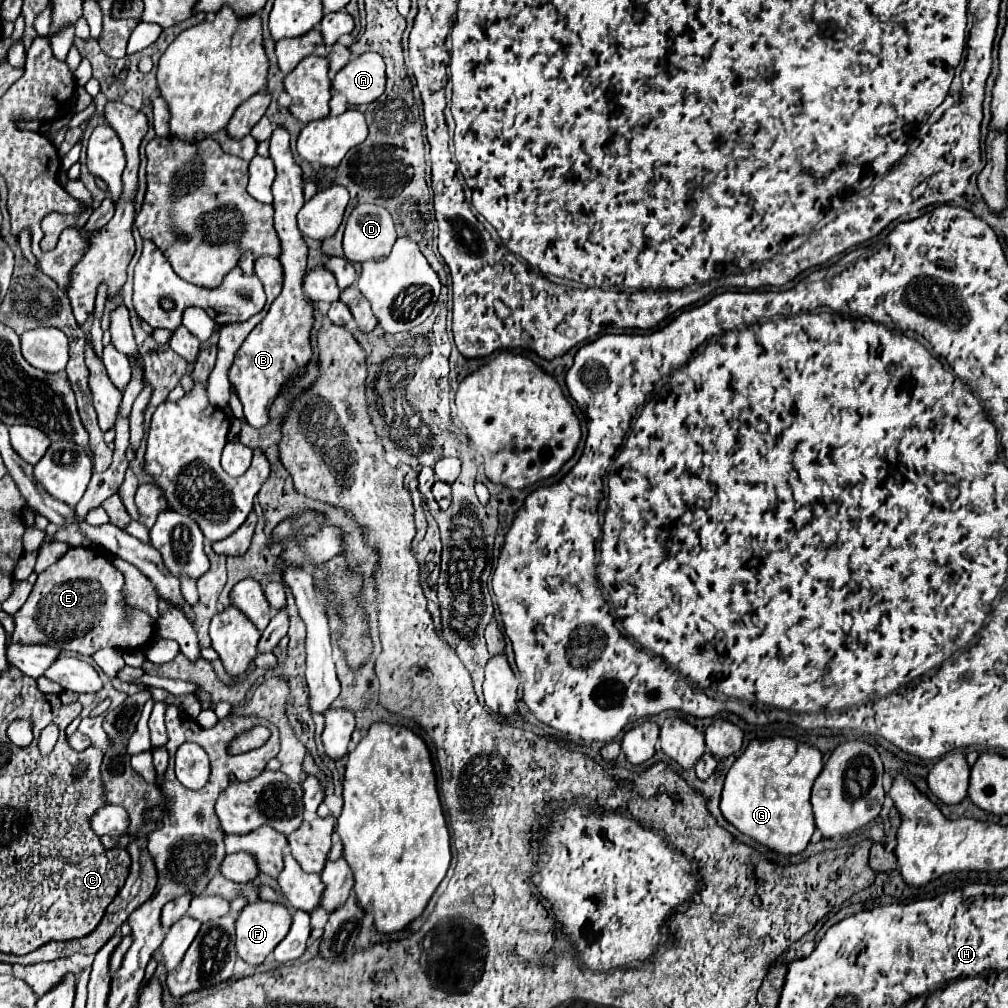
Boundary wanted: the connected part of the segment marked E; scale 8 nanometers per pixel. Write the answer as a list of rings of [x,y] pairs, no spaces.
[[[75,547],[65,553],[59,563],[53,563],[43,573],[39,573],[39,579],[33,585],[33,591],[25,605],[13,615],[15,619],[15,631],[11,635],[13,643],[39,643],[39,645],[53,645],[63,651],[77,651],[81,655],[93,655],[99,649],[105,647],[117,647],[117,649],[141,649],[149,645],[153,637],[151,625],[147,625],[147,617],[135,617],[135,621],[127,621],[127,613],[121,613],[123,605],[119,605],[119,593],[123,589],[123,573],[101,553],[87,549],[87,547]]]

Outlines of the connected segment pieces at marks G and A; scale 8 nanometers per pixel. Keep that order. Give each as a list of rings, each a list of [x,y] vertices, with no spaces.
[[[787,737],[753,741],[725,777],[721,813],[735,829],[755,839],[759,845],[779,855],[797,855],[809,845],[815,831],[809,797],[821,769],[823,755],[805,743]]]
[[[363,53],[349,61],[335,77],[333,91],[347,97],[349,105],[367,105],[385,91],[385,63],[379,53]]]

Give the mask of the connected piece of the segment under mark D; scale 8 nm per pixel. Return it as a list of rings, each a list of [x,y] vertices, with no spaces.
[[[357,205],[345,225],[343,251],[349,261],[383,259],[397,239],[391,213],[381,205]]]

